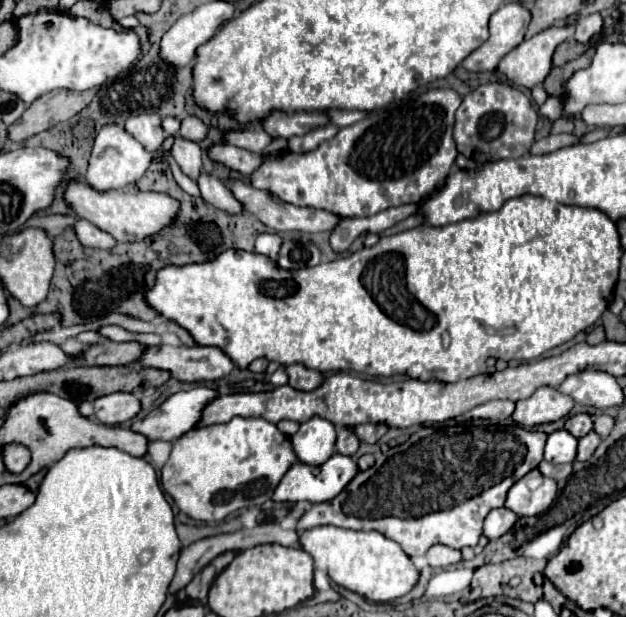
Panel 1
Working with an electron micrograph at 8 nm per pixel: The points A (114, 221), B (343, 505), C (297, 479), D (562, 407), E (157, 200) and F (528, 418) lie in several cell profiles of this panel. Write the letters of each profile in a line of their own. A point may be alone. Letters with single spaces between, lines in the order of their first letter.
A E
B
C
D F

